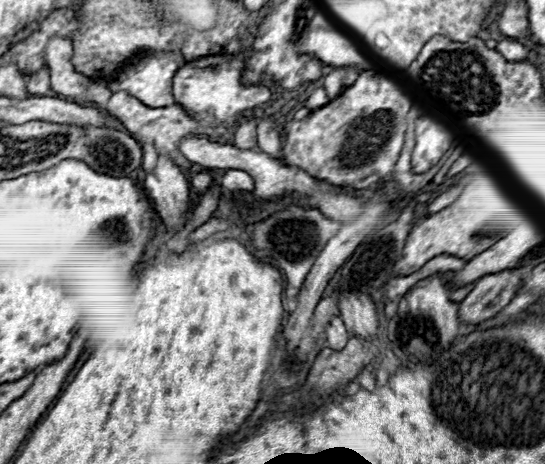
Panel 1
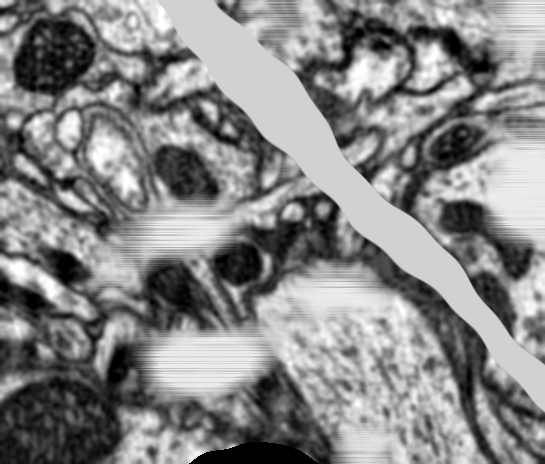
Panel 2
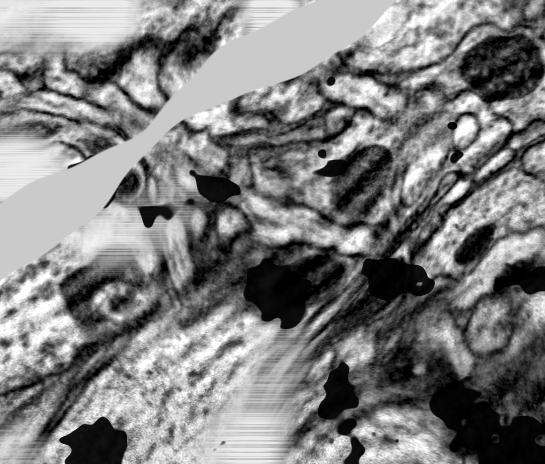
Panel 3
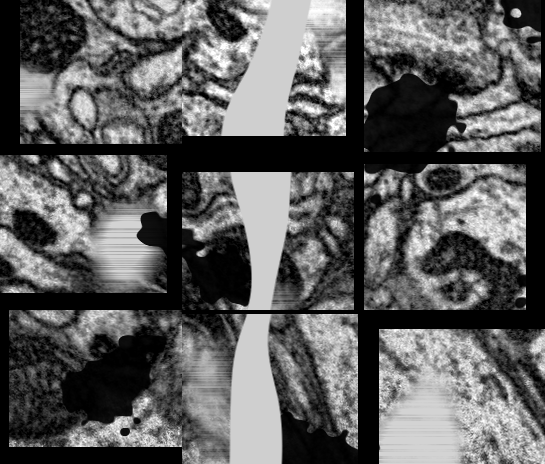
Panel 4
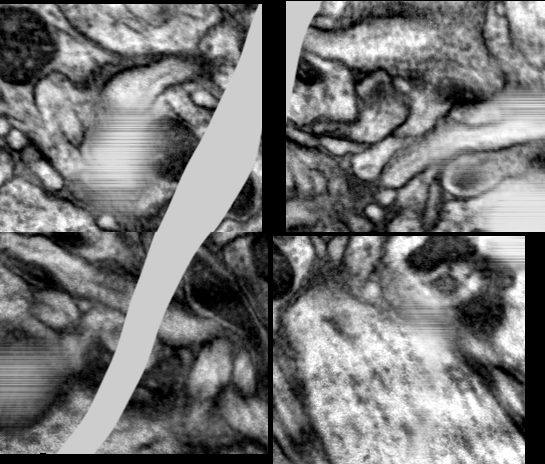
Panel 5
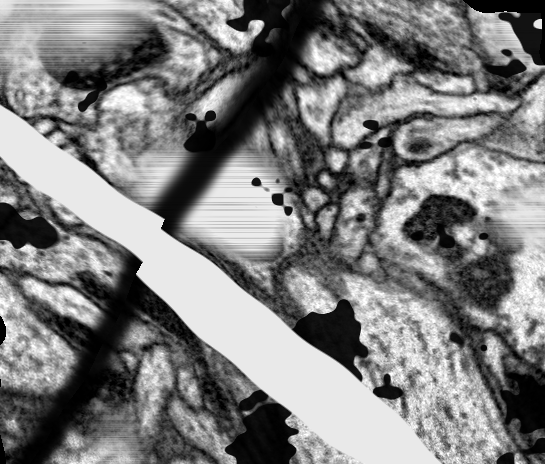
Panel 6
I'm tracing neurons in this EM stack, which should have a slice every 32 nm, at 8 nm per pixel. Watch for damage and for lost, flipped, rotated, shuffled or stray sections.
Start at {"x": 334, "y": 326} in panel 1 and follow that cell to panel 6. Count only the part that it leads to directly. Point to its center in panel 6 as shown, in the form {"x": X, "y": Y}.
{"x": 186, "y": 386}

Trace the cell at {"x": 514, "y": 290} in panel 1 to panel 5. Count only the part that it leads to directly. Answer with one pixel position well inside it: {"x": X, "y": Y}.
{"x": 52, "y": 306}

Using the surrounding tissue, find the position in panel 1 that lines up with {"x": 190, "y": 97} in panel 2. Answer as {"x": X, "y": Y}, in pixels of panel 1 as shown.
{"x": 355, "y": 69}

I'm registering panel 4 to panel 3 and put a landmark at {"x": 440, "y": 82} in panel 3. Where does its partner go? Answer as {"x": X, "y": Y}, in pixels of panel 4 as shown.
{"x": 107, "y": 50}

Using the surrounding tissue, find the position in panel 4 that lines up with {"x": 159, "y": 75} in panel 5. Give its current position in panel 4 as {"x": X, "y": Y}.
{"x": 173, "y": 64}

